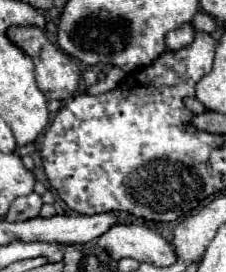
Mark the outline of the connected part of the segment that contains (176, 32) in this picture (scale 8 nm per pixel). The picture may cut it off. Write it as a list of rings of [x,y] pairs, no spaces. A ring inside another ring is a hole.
[[[187,23],[187,25],[181,25],[179,29],[173,29],[171,33],[167,33],[165,43],[169,49],[181,49],[193,41],[193,35],[195,35],[195,29],[191,27],[191,23]]]

